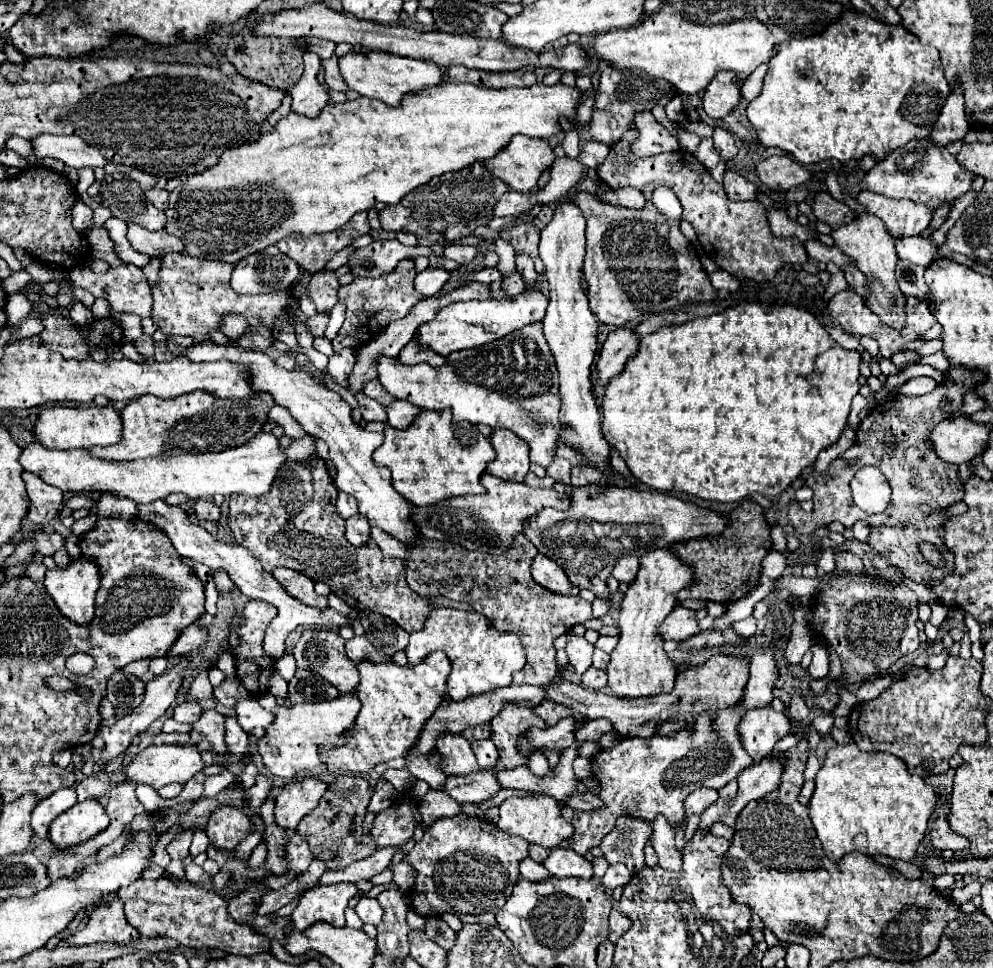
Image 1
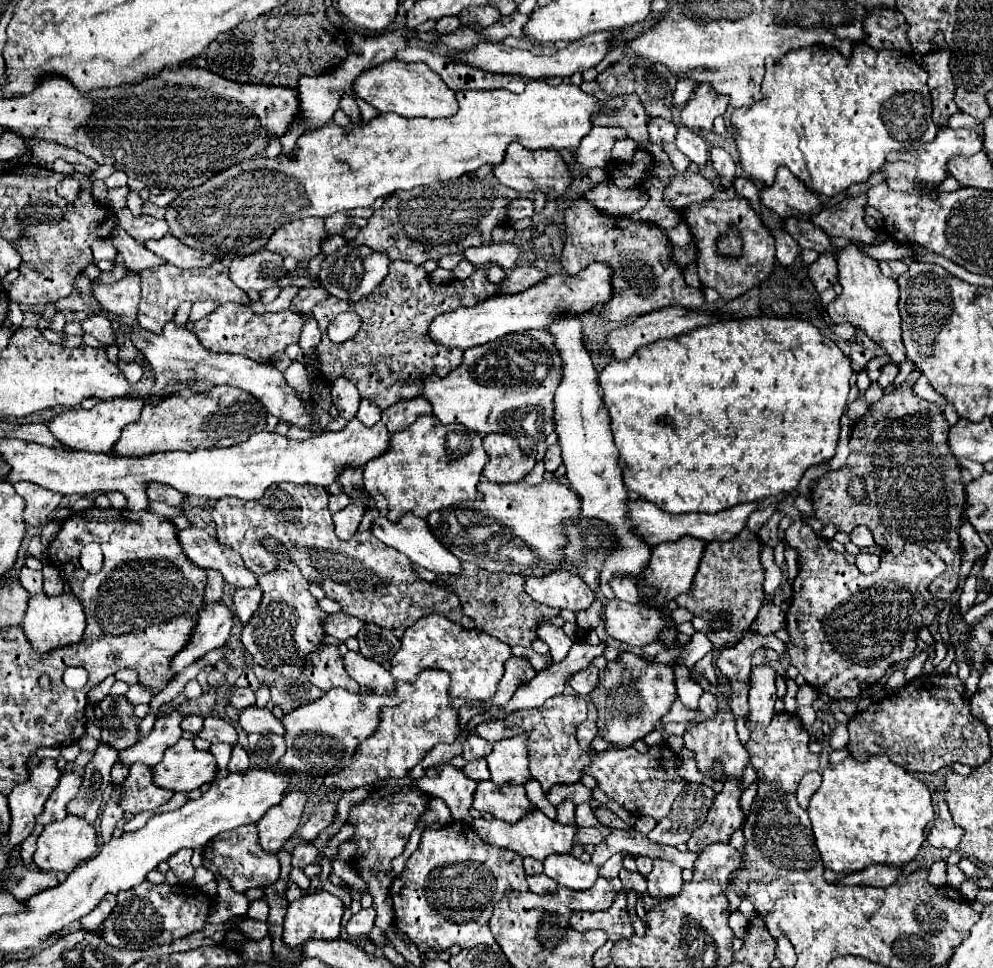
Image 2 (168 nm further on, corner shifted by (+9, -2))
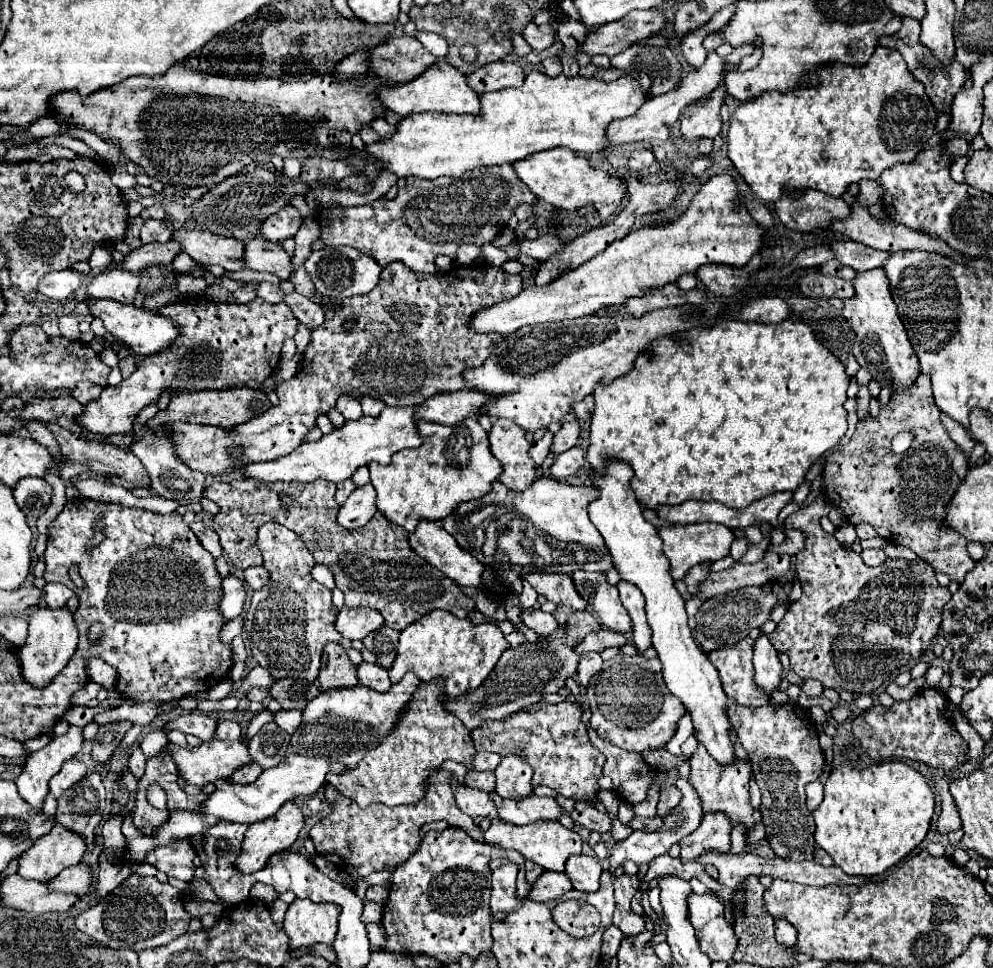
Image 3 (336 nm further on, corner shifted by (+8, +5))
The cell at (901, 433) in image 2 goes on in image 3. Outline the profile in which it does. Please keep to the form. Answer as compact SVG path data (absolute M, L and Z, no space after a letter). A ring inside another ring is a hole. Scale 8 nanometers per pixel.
M920 373L916 377L916 383L912 383L908 391L898 391L892 395L890 401L880 407L880 413L876 417L866 415L866 419L858 421L856 431L850 437L850 443L842 451L828 455L824 465L824 483L826 497L836 509L844 511L848 523L870 523L876 529L876 533L888 543L912 549L918 557L926 559L934 567L934 571L946 573L950 581L962 583L964 575L974 567L974 561L966 551L964 535L952 531L952 527L944 527L944 507L948 507L948 499L964 481L964 475L968 473L968 463L958 445L950 439L946 427L940 423L938 415L940 411L934 403L928 375ZM900 431L914 433L914 439L906 453L896 455L890 449L890 441Z

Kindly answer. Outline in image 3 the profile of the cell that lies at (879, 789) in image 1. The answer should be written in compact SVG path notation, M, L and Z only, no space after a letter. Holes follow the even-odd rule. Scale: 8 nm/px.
M902 761L874 763L866 769L834 767L824 783L824 801L812 813L816 821L816 845L822 847L834 863L848 875L880 875L904 859L926 837L934 815L934 793L922 773Z

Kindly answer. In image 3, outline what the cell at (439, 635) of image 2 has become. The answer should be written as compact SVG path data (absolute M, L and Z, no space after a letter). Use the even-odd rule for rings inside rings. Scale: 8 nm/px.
M430 611L424 619L410 623L400 633L400 645L396 659L390 667L392 683L400 681L406 673L418 675L422 681L432 681L434 677L446 679L446 693L450 697L460 697L468 689L480 687L484 679L492 673L500 655L508 649L502 631L494 623L472 625L468 619L458 619L448 611Z

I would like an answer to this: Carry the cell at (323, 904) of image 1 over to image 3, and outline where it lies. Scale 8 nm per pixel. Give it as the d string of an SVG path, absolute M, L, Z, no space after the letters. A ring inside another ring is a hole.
M296 899L284 917L284 931L290 939L290 949L310 947L314 943L332 943L338 931L340 905L314 903Z

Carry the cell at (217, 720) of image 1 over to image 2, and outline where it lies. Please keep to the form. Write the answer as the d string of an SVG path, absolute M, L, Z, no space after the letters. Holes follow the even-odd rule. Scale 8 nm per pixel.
M205 718L205 726L199 734L199 738L215 744L215 742L225 742L225 744L235 744L237 742L237 730L227 724L225 720L219 718Z

